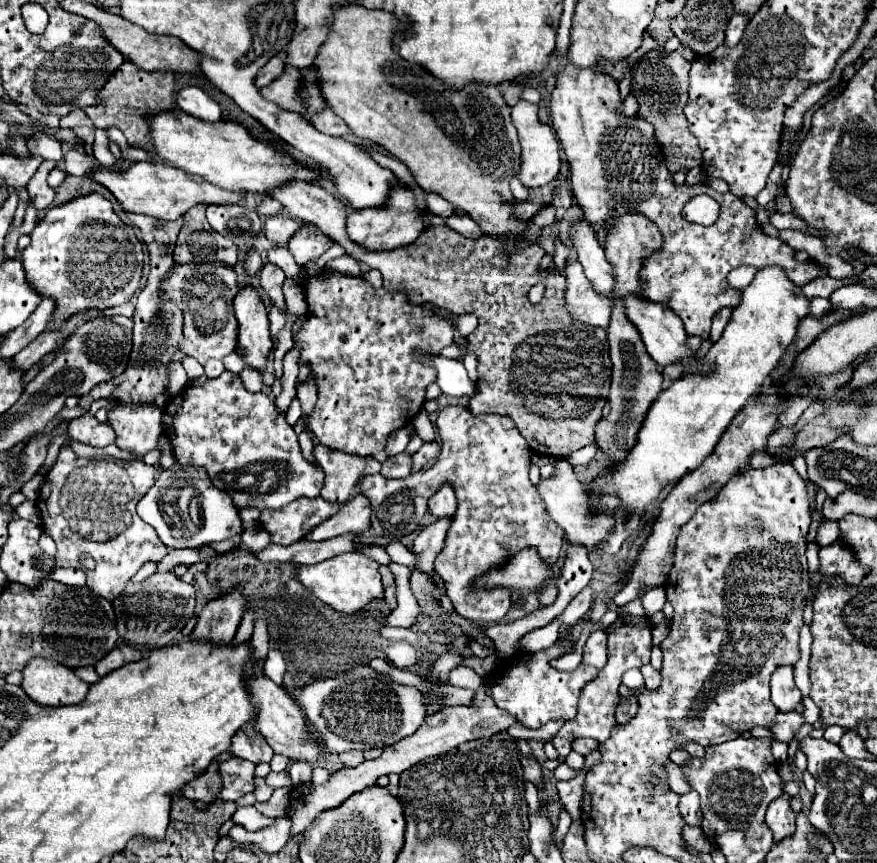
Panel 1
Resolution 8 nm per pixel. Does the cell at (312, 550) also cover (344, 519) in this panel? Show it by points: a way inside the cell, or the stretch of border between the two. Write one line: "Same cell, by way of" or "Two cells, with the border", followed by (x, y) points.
Two cells, with the border (305, 538), (312, 541), (323, 541), (333, 539), (339, 536), (347, 536), (347, 534), (357, 534), (357, 536), (359, 537)

